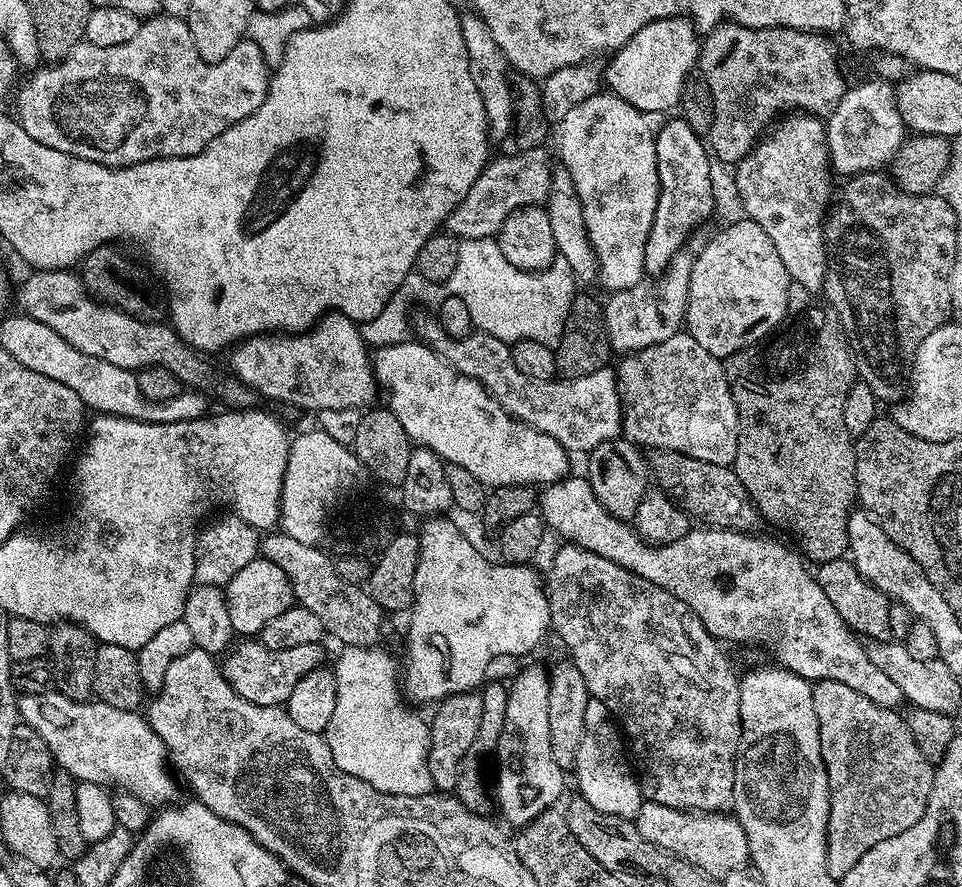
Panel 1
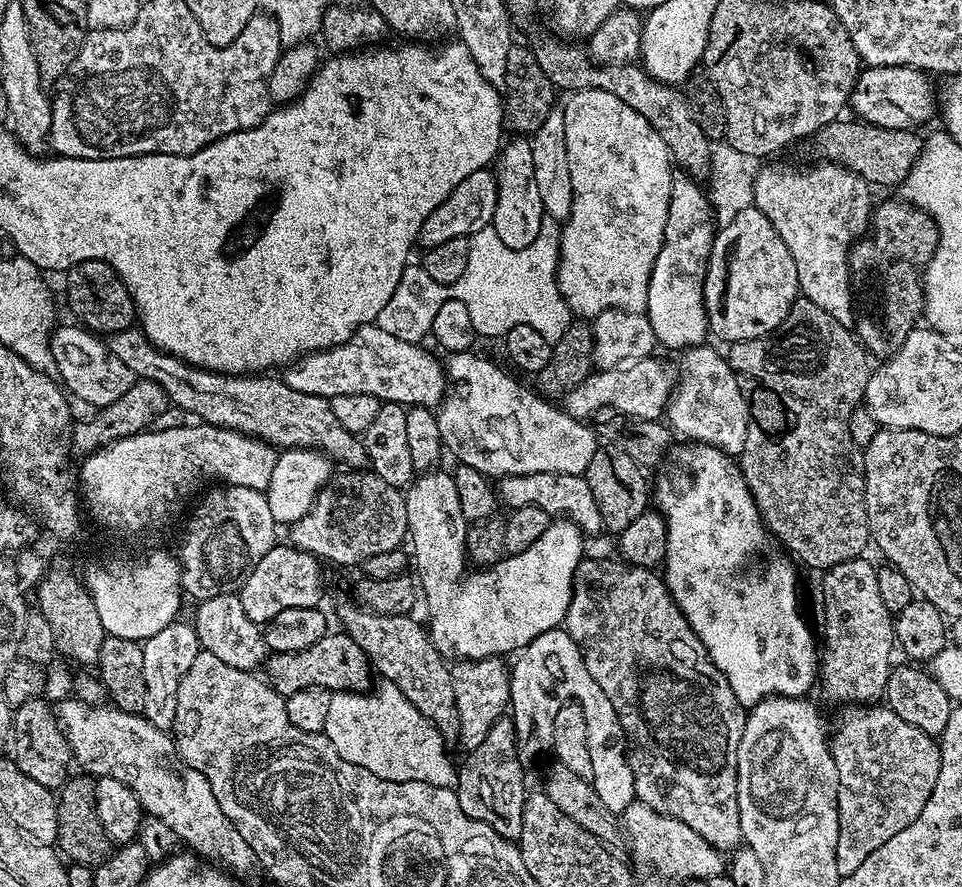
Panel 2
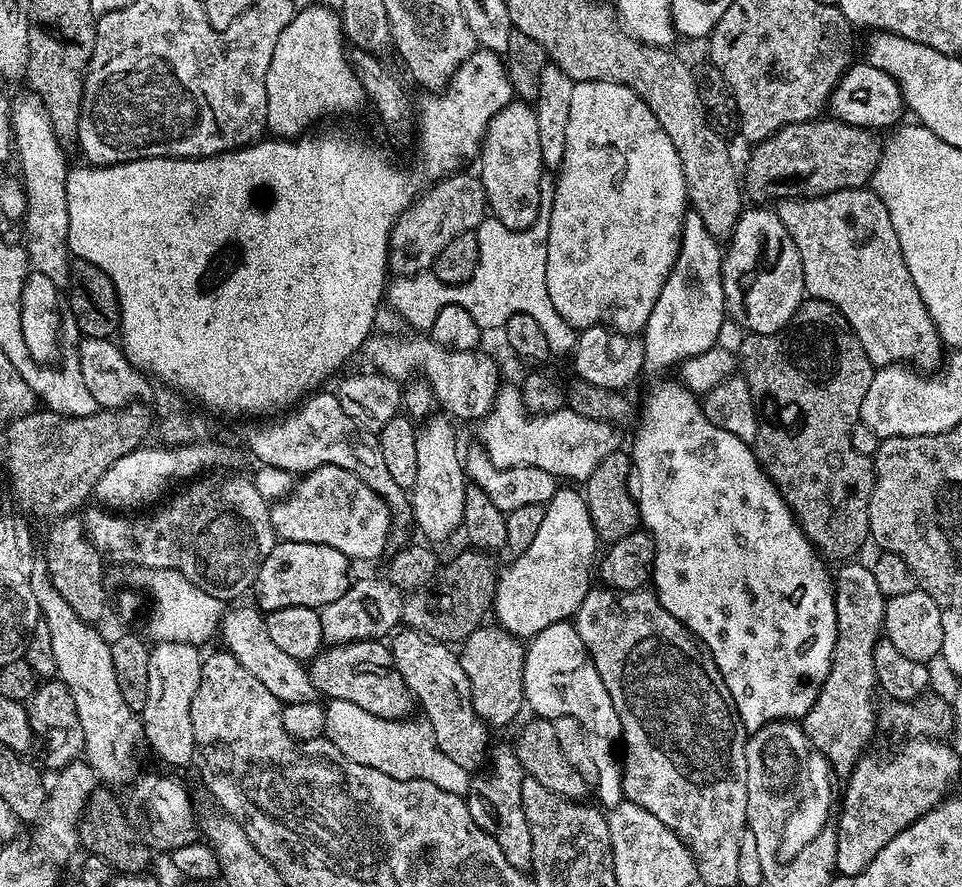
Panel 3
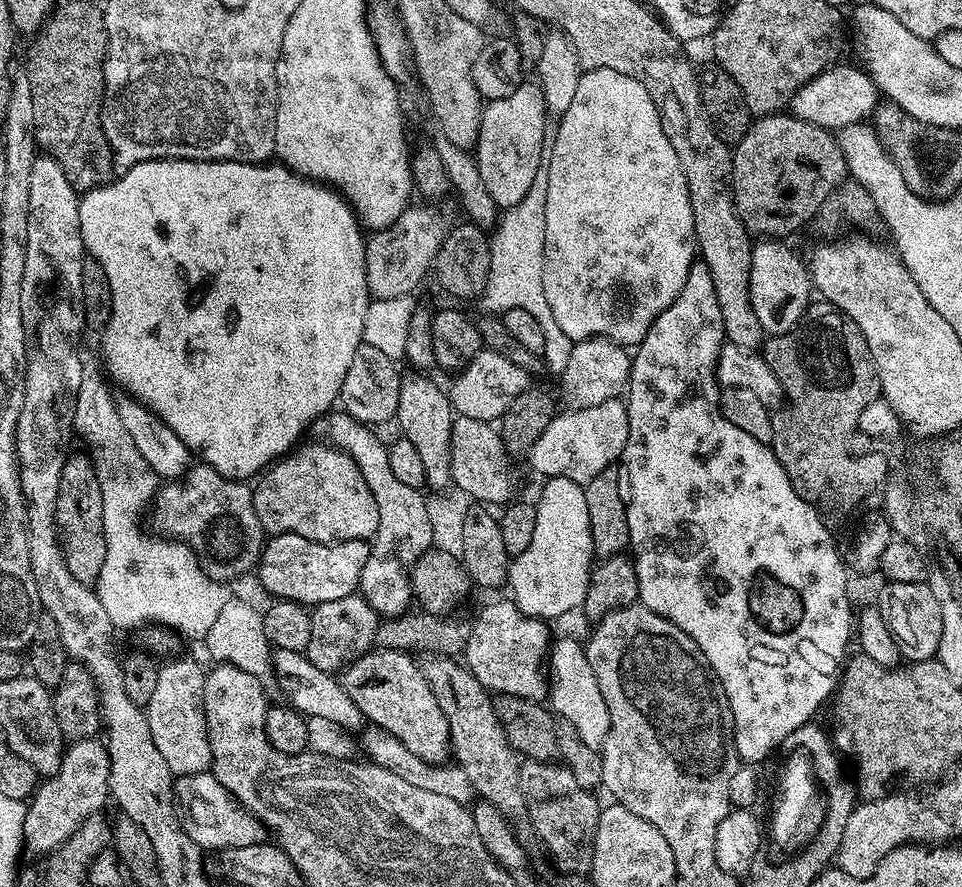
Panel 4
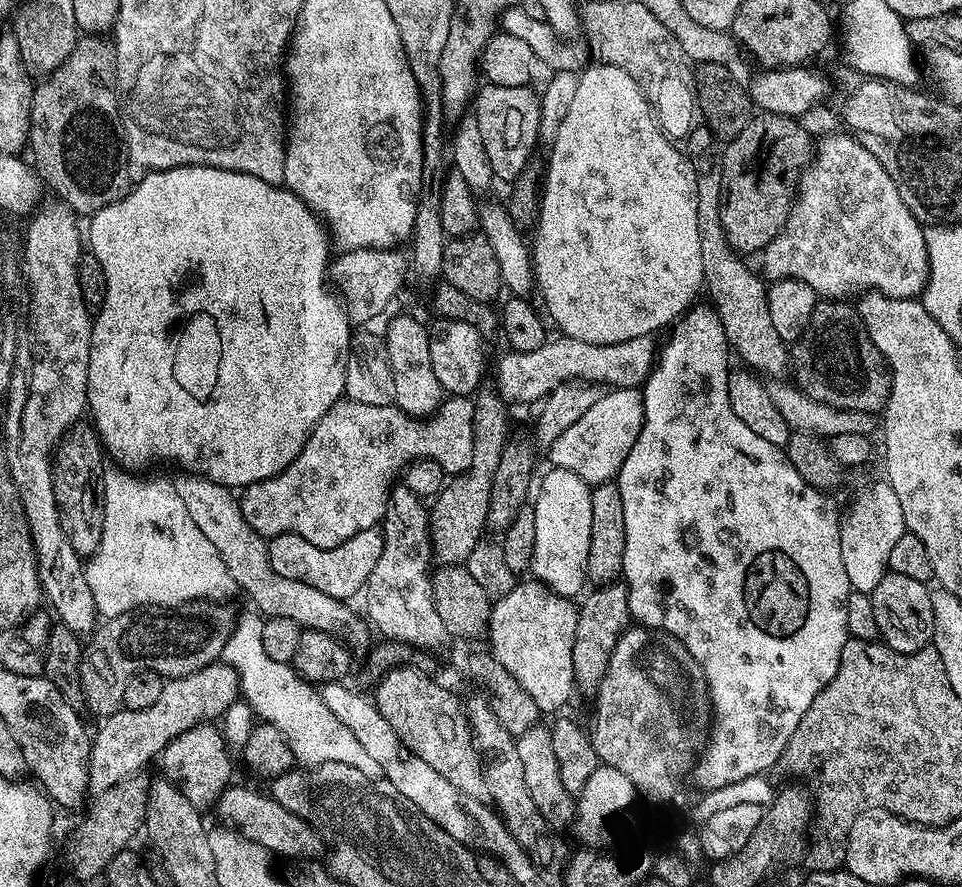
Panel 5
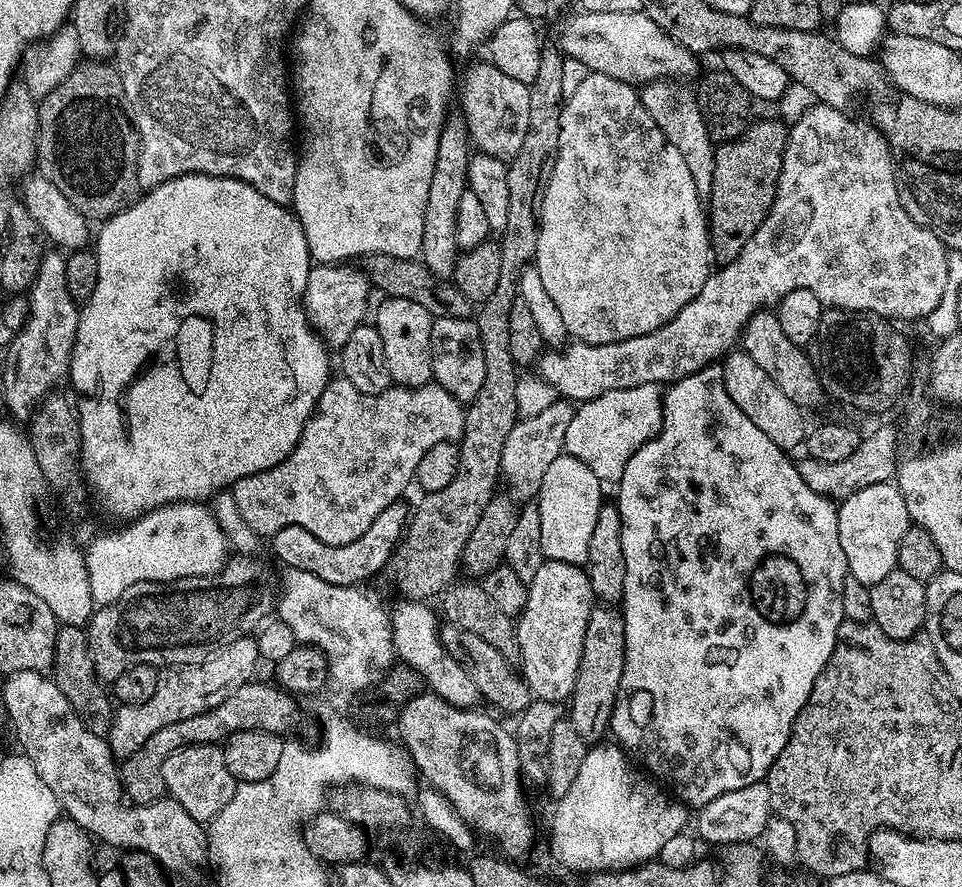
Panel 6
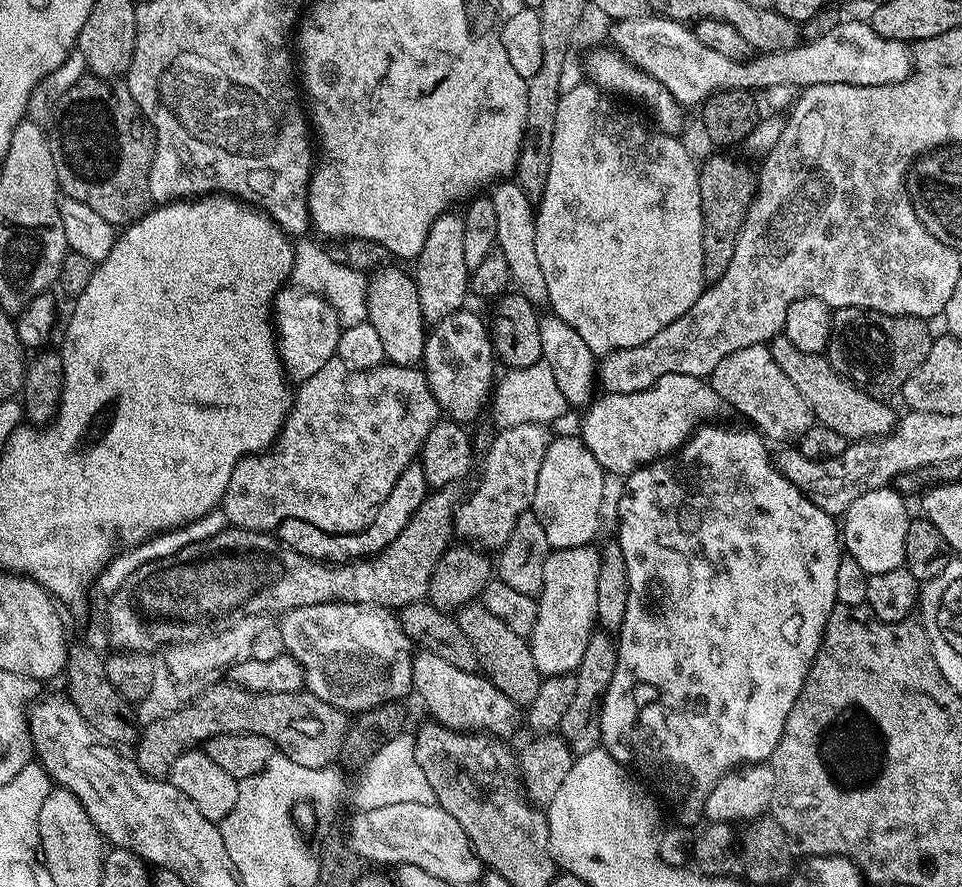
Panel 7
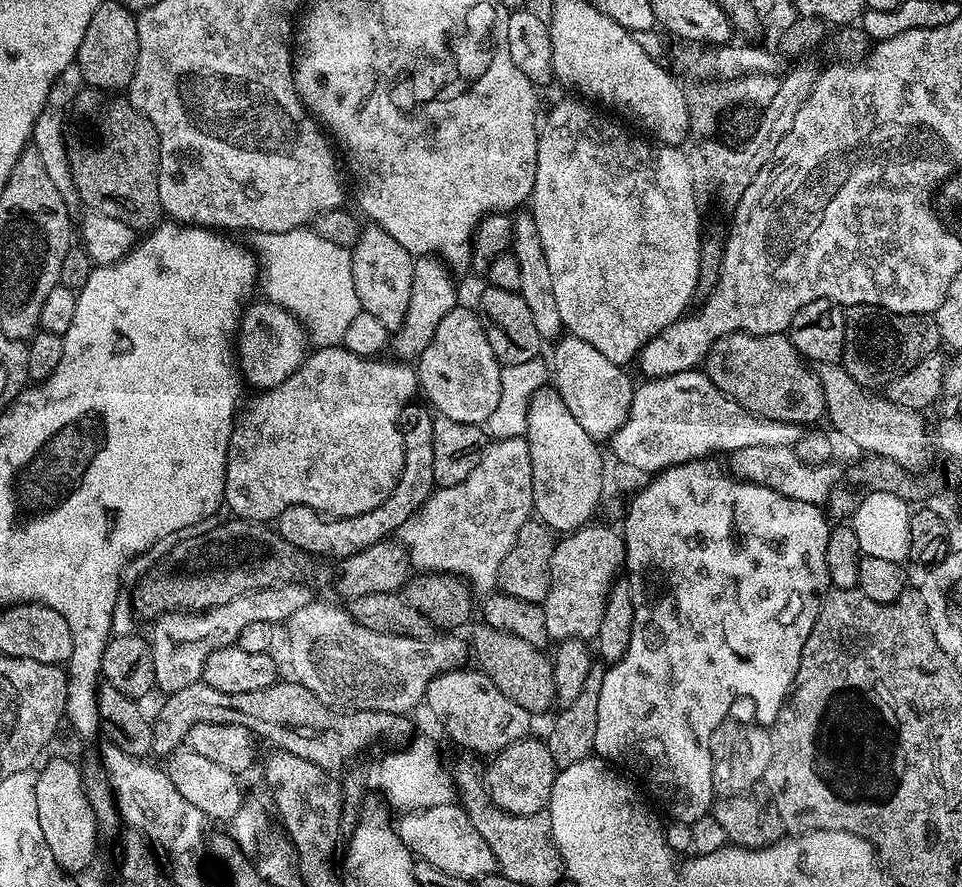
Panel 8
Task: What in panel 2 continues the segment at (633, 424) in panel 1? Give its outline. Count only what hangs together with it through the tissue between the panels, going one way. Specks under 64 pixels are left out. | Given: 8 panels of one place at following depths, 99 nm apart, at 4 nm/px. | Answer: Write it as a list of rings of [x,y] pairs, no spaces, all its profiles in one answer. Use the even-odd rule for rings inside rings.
[[[708,347],[693,351],[684,372],[682,368],[679,373],[678,383],[668,401],[666,423],[677,437],[684,436],[680,438],[685,441],[709,444],[736,458],[746,446],[748,404],[742,398],[738,378],[727,359]]]

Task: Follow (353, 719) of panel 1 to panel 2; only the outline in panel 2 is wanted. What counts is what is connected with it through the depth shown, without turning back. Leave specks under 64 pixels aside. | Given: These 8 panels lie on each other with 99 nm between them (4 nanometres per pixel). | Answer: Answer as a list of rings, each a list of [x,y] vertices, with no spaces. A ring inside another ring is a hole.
[[[380,682],[366,692],[333,692],[330,698],[330,711],[326,714],[326,726],[323,731],[328,740],[334,746],[334,750],[346,762],[352,762],[354,766],[362,766],[362,770],[370,770],[383,780],[390,782],[426,782],[430,786],[442,786],[452,788],[456,782],[457,765],[452,765],[448,757],[446,741],[431,720],[415,708],[398,690],[398,686],[387,682]]]

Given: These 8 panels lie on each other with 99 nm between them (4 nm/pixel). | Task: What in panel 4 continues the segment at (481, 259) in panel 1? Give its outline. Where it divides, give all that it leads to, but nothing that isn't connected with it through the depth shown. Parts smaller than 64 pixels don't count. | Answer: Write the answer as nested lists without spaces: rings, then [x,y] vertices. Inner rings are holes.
[[[545,162],[538,166],[538,174],[534,174],[534,186],[526,190],[526,198],[518,202],[518,206],[507,209],[499,217],[494,231],[490,236],[492,249],[490,250],[490,278],[486,282],[486,290],[478,297],[483,311],[488,314],[503,314],[506,310],[526,310],[542,326],[542,334],[546,337],[544,347],[544,362],[547,371],[553,374],[563,372],[566,362],[570,362],[570,350],[573,340],[566,338],[566,333],[558,326],[554,319],[554,313],[550,311],[550,302],[546,302],[546,290],[542,286],[542,274],[544,273],[544,243],[546,242],[546,190],[550,179],[550,166]]]

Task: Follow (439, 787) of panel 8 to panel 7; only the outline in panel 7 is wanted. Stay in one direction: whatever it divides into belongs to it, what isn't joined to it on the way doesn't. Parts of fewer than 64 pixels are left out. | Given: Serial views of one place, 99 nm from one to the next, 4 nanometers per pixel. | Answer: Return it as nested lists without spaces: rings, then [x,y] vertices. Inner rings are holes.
[[[401,734],[390,738],[368,759],[360,772],[360,781],[356,784],[352,796],[360,800],[359,807],[365,812],[378,810],[378,806],[394,806],[394,802],[436,803],[434,789],[426,774],[422,774],[422,766],[414,758],[416,737],[412,734]]]

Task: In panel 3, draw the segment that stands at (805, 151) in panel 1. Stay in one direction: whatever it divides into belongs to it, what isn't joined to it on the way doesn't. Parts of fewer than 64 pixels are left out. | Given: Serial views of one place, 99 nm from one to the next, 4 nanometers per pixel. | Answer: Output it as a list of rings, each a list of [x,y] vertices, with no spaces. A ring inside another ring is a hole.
[[[864,186],[838,189],[812,199],[781,199],[778,211],[802,258],[805,293],[811,299],[830,302],[844,315],[873,366],[887,368],[890,364],[907,362],[916,370],[941,367],[946,356],[945,345],[930,318],[930,310],[926,310],[926,302],[922,302],[922,294],[918,294],[918,286],[914,286],[914,278],[910,278],[898,234],[894,234],[894,222],[890,222],[882,198]]]

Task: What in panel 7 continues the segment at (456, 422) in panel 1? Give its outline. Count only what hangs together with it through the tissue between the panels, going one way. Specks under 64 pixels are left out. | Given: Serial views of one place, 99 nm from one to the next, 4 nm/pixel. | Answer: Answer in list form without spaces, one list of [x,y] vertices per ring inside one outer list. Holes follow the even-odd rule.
[[[666,374],[646,390],[634,394],[609,392],[593,399],[587,405],[588,413],[578,435],[609,477],[626,478],[643,464],[653,464],[679,452],[697,426],[719,417],[716,415],[720,408],[720,396],[707,379],[690,374]]]

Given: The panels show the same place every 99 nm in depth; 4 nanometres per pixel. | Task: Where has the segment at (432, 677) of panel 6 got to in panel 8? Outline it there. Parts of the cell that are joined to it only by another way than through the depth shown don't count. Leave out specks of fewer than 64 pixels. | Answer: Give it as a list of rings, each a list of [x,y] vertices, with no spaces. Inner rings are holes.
[[[453,670],[435,676],[424,695],[432,716],[444,727],[444,732],[456,744],[472,752],[501,752],[506,746],[525,739],[532,728],[533,717],[506,698],[494,682],[481,670]]]

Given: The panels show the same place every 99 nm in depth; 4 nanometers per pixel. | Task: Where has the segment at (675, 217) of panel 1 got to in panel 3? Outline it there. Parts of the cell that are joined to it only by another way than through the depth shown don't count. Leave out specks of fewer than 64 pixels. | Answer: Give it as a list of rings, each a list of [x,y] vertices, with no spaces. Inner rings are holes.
[[[694,211],[684,213],[684,225],[680,231],[680,249],[678,258],[666,278],[666,286],[662,286],[662,294],[658,294],[658,302],[654,302],[654,310],[650,310],[650,318],[646,322],[642,339],[644,341],[644,366],[650,373],[660,372],[663,368],[675,369],[692,356],[702,354],[706,350],[717,347],[720,331],[724,328],[726,313],[724,310],[724,283],[722,282],[722,266],[724,258],[721,243],[706,230],[706,224]]]

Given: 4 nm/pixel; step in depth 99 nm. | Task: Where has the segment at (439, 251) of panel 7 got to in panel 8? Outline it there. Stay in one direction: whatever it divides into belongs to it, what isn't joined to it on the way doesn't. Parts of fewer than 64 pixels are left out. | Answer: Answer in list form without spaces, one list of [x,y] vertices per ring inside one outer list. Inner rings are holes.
[[[433,254],[415,257],[408,313],[400,329],[390,336],[390,352],[397,361],[412,362],[420,357],[422,350],[430,346],[430,338],[434,338],[442,318],[446,318],[450,310],[457,308],[456,284],[452,281],[452,276],[453,269],[449,268],[439,256]]]

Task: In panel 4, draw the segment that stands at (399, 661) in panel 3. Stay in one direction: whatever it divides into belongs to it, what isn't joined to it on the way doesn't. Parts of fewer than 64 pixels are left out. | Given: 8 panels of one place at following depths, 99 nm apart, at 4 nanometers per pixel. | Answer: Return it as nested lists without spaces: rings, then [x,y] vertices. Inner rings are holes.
[[[434,656],[423,661],[424,677],[442,706],[448,723],[448,743],[455,763],[459,764],[466,778],[474,786],[483,803],[494,806],[509,822],[523,821],[528,807],[520,785],[520,753],[510,746],[500,725],[493,697],[474,678],[474,674],[459,659]]]

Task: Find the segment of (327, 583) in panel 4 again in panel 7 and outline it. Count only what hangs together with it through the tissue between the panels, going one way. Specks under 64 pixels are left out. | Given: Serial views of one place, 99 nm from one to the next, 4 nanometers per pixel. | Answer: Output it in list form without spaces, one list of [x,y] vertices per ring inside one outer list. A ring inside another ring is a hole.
[[[413,462],[410,466],[406,466],[406,470],[402,470],[398,482],[394,482],[394,490],[386,494],[386,502],[378,506],[372,520],[362,530],[350,534],[327,532],[318,530],[318,526],[302,518],[286,518],[274,529],[274,532],[283,547],[294,550],[306,558],[314,558],[323,564],[348,564],[352,560],[362,560],[365,556],[376,556],[382,550],[386,550],[386,546],[390,546],[390,542],[394,542],[394,538],[398,538],[398,534],[406,530],[406,522],[414,518],[414,510],[422,506],[429,491],[422,466],[418,462]]]

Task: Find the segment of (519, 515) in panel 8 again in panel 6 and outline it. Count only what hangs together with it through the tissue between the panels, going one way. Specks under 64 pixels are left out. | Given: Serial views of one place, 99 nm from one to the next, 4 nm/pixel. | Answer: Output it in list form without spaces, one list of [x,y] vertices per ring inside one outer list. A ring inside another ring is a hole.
[[[557,398],[552,406],[540,411],[534,417],[517,419],[516,425],[510,430],[506,437],[506,446],[502,446],[502,458],[500,459],[500,475],[502,484],[506,487],[507,495],[517,502],[532,502],[539,497],[542,478],[546,474],[546,469],[564,452],[564,435],[570,426],[570,418],[574,418],[576,408],[567,399]]]

